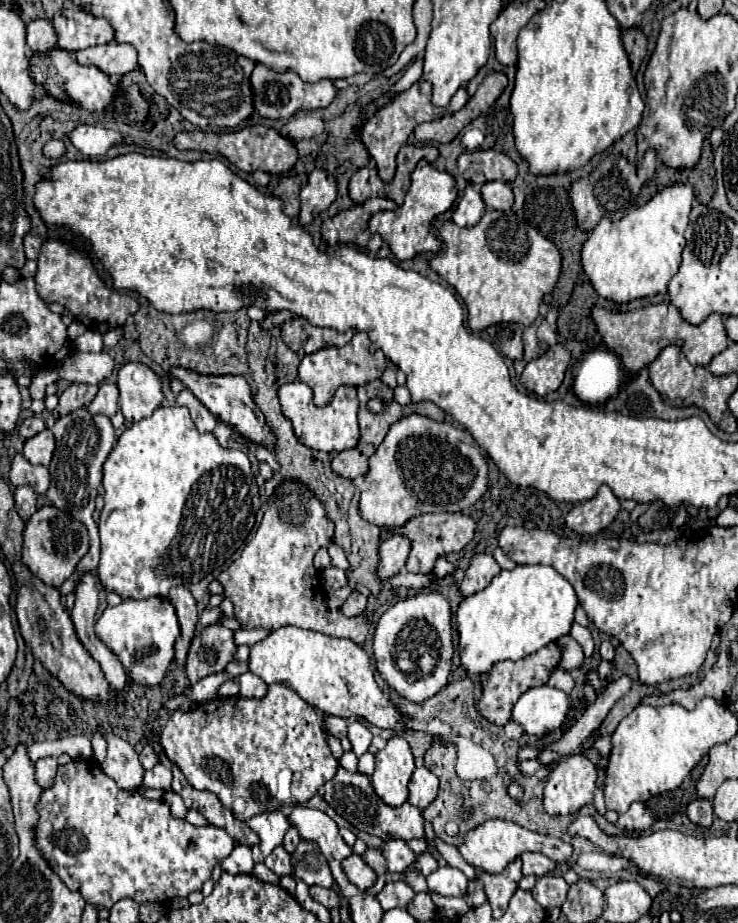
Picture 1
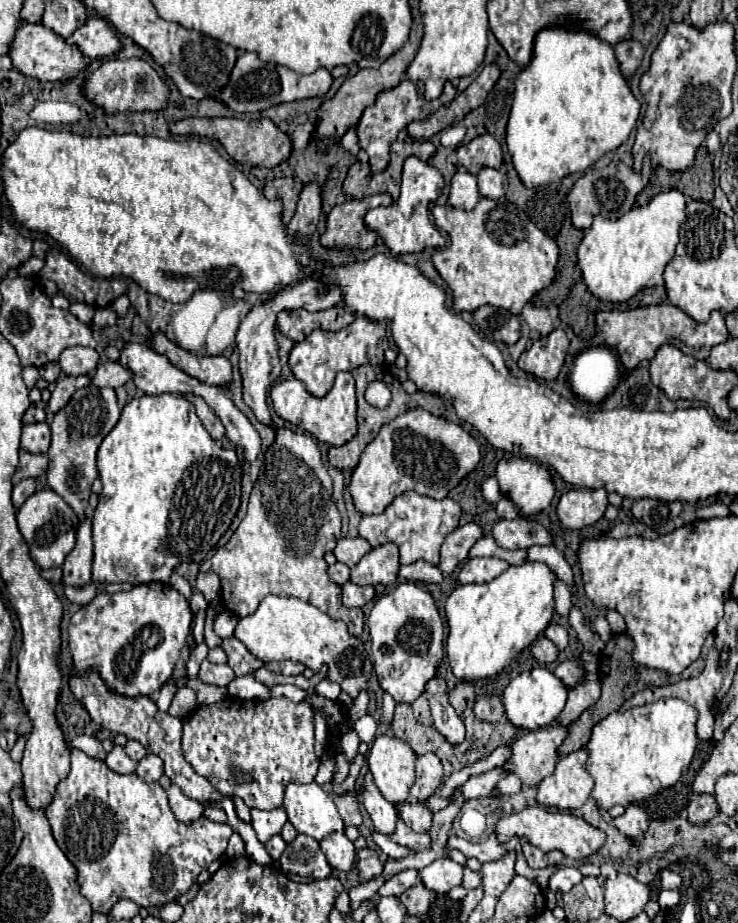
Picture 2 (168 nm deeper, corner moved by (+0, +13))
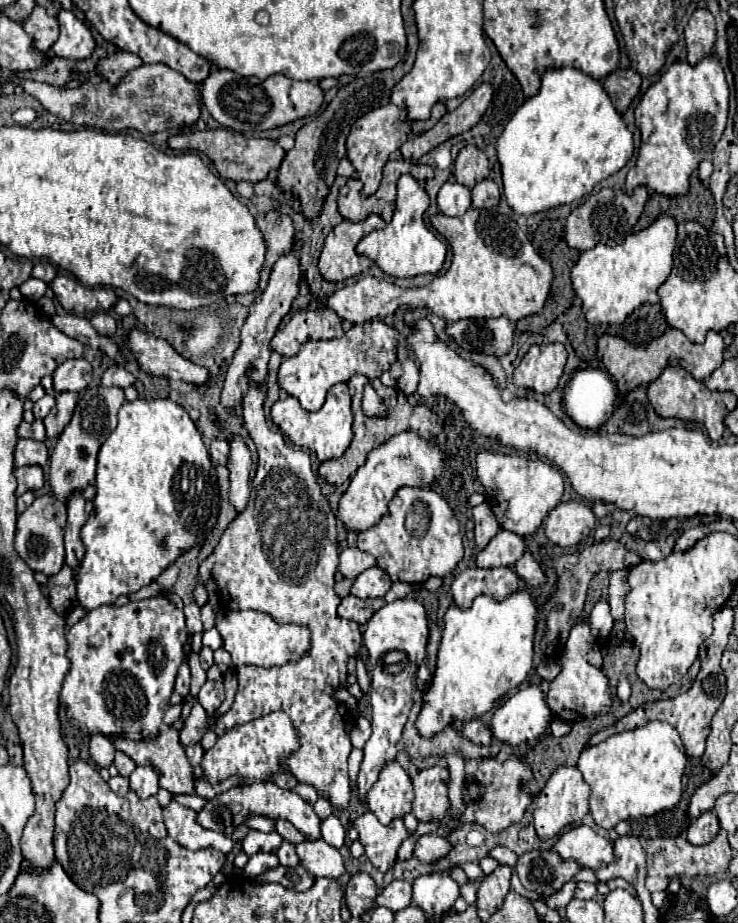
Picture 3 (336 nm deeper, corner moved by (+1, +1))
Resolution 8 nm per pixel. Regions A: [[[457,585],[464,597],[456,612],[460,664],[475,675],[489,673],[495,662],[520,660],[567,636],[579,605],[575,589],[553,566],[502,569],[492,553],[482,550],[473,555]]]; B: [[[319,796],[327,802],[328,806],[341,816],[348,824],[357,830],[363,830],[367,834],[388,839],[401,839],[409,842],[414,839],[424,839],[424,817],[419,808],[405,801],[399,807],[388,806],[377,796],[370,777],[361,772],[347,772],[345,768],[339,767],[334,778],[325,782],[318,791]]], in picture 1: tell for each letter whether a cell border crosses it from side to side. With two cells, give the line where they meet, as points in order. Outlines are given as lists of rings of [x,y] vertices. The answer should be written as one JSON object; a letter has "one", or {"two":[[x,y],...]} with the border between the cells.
{"A":{"two":[[502,569],[482,589],[464,598]]},"B":"one"}

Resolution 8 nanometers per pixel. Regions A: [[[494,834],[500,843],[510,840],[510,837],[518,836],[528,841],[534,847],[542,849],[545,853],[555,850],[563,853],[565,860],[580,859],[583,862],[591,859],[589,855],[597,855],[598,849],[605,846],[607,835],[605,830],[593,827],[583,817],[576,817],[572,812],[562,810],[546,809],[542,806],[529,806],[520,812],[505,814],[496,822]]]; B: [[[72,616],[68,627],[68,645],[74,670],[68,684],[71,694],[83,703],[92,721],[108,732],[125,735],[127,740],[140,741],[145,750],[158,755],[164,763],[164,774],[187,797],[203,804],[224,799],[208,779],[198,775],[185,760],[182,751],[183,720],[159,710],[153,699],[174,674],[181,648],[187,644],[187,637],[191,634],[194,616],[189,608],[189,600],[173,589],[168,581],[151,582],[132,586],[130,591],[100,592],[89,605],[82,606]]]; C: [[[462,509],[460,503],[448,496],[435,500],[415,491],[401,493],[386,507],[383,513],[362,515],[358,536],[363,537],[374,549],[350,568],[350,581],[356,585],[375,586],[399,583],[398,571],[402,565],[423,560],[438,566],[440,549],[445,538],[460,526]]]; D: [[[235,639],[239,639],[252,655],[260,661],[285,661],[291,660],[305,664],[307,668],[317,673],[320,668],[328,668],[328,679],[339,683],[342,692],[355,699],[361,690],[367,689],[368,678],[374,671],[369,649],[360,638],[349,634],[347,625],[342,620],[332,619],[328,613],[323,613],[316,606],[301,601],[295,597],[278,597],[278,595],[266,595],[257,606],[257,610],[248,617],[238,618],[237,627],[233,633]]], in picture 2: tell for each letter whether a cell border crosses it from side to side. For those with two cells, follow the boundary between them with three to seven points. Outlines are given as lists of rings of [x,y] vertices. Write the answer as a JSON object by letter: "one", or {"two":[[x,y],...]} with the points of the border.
{"A":"one","B":{"two":[[73,673],[83,675],[91,669],[112,692],[152,698]]},"C":{"two":[[374,547],[391,541],[398,548],[400,565]]},"D":"one"}

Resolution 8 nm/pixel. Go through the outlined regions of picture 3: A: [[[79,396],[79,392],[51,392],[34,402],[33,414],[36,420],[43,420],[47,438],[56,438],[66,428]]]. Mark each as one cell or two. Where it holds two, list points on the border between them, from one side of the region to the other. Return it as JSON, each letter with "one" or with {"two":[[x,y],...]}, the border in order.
{"A":{"two":[[54,393],[54,404],[43,417],[43,420]]}}

